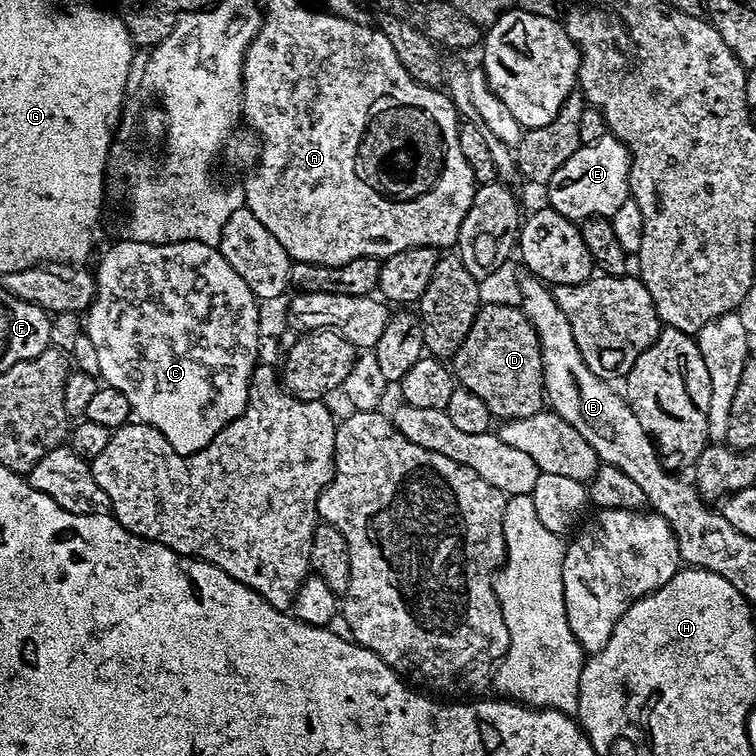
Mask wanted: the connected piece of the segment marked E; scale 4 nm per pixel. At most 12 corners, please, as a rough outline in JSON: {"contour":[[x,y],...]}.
{"contour":[[609,132],[581,143],[546,185],[577,222],[630,199],[632,156]]}

